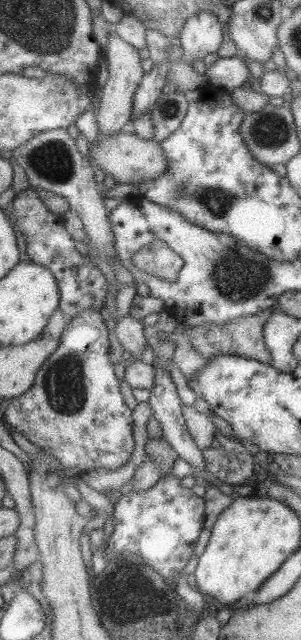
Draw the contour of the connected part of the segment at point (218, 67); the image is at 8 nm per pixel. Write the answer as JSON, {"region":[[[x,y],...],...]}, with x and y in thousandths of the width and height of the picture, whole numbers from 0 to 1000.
{"region":[[[801,86],[741,89],[684,108],[681,117],[698,123],[698,136],[731,136],[767,142],[807,136],[827,123],[827,105]]]}

